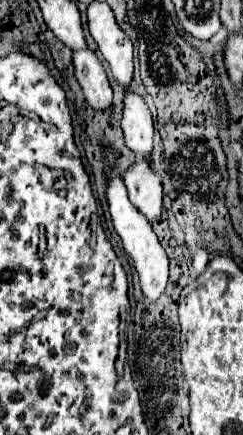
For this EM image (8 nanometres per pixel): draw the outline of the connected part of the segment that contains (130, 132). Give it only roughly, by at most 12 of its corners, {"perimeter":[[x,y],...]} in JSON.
{"perimeter":[[125,96],[121,128],[135,156],[153,164],[155,124],[143,98]]}

